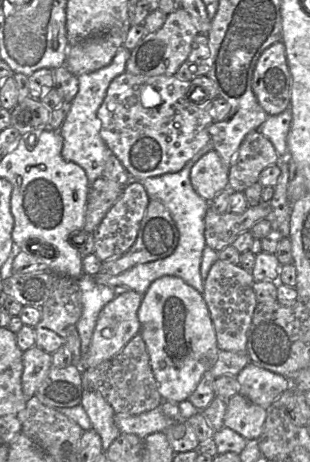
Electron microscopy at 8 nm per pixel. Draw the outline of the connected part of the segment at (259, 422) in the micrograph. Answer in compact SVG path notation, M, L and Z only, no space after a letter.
M237 393L227 400L224 426L246 440L257 440L262 433L266 409Z

